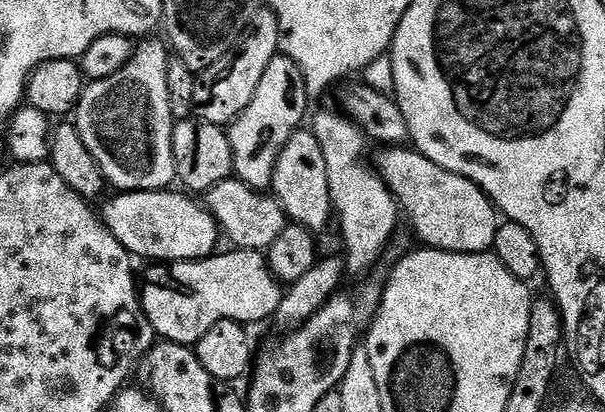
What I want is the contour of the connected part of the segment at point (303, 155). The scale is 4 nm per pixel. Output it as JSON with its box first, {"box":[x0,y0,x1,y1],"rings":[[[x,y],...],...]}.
{"box":[271,128,333,234],"rings":[[[300,128],[299,132],[289,139],[289,143],[285,143],[277,159],[277,167],[273,171],[271,189],[273,196],[287,212],[288,218],[294,224],[310,229],[314,234],[322,234],[333,220],[329,167],[325,167],[325,155],[321,151],[321,143],[317,143],[315,134],[310,128]]]}

